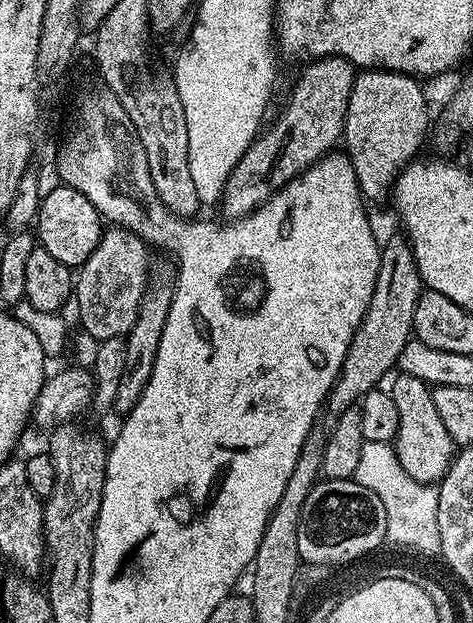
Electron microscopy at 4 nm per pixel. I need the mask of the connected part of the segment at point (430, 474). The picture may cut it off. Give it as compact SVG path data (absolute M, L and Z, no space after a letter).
M399 373L396 381L389 388L389 395L395 404L399 416L399 426L393 438L395 454L401 467L415 481L438 483L447 474L447 468L457 452L455 441L445 431L445 423L441 415L437 415L437 407L431 398L431 389L425 382L419 384L419 389L411 385L413 375Z

